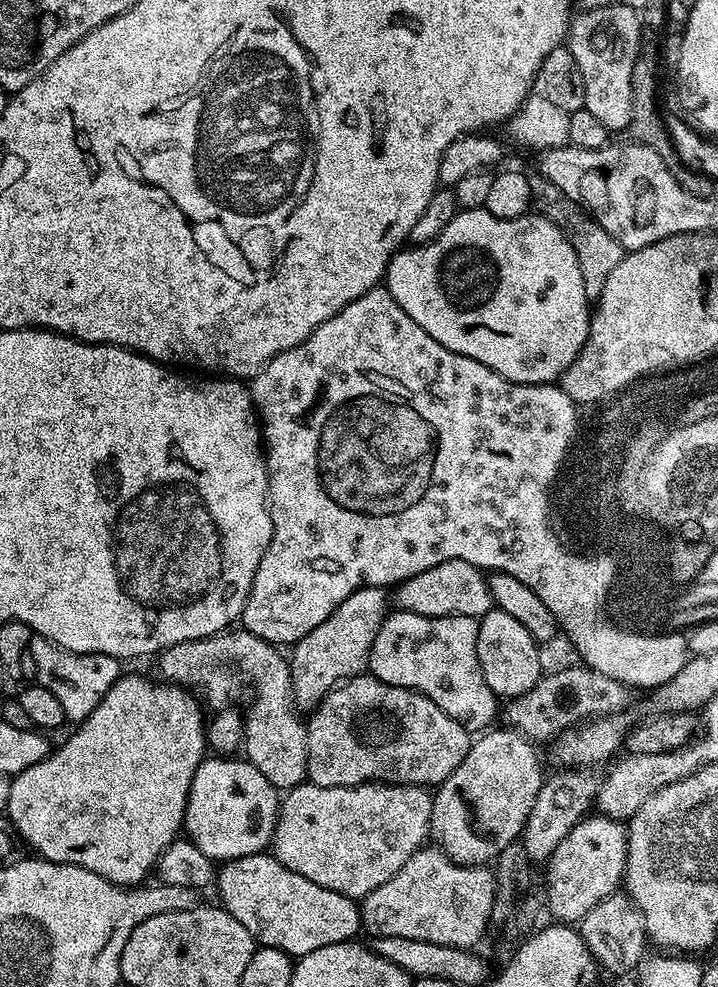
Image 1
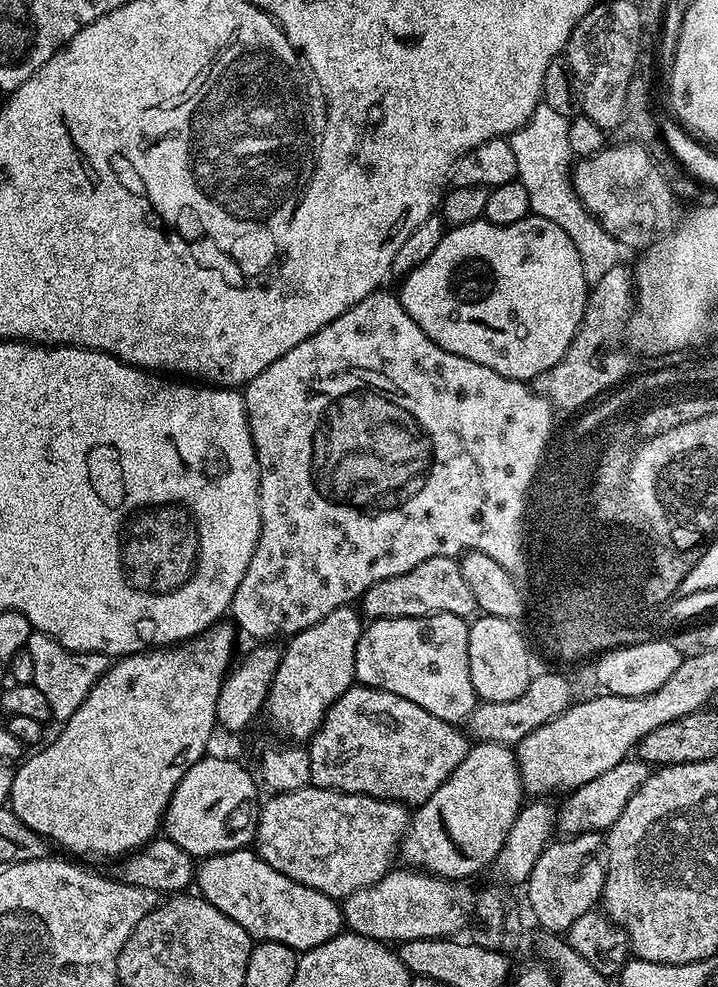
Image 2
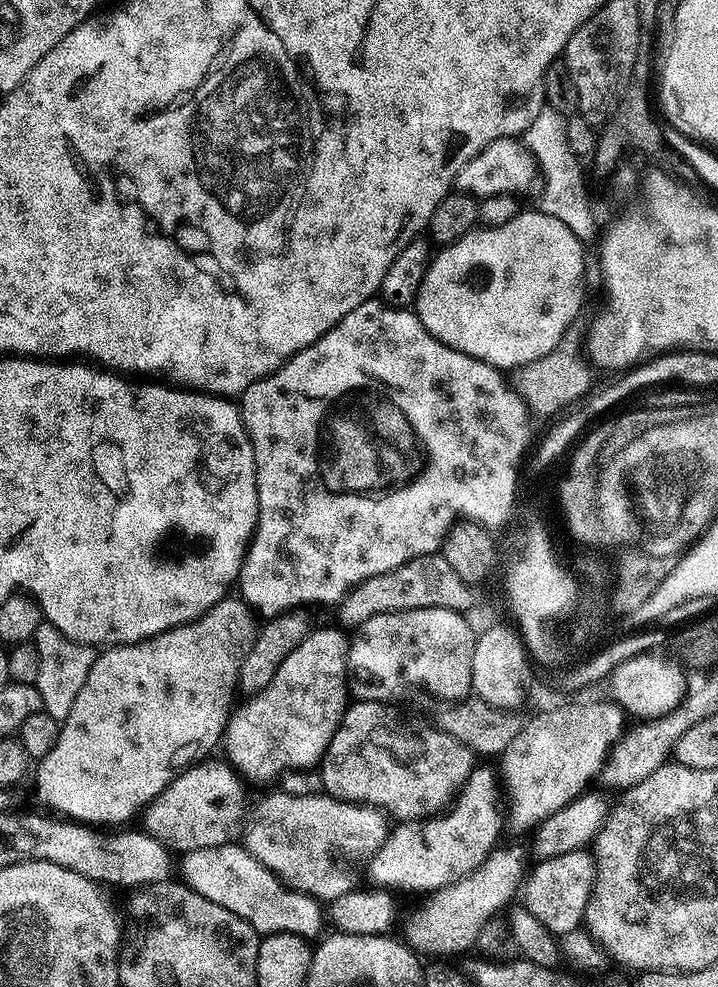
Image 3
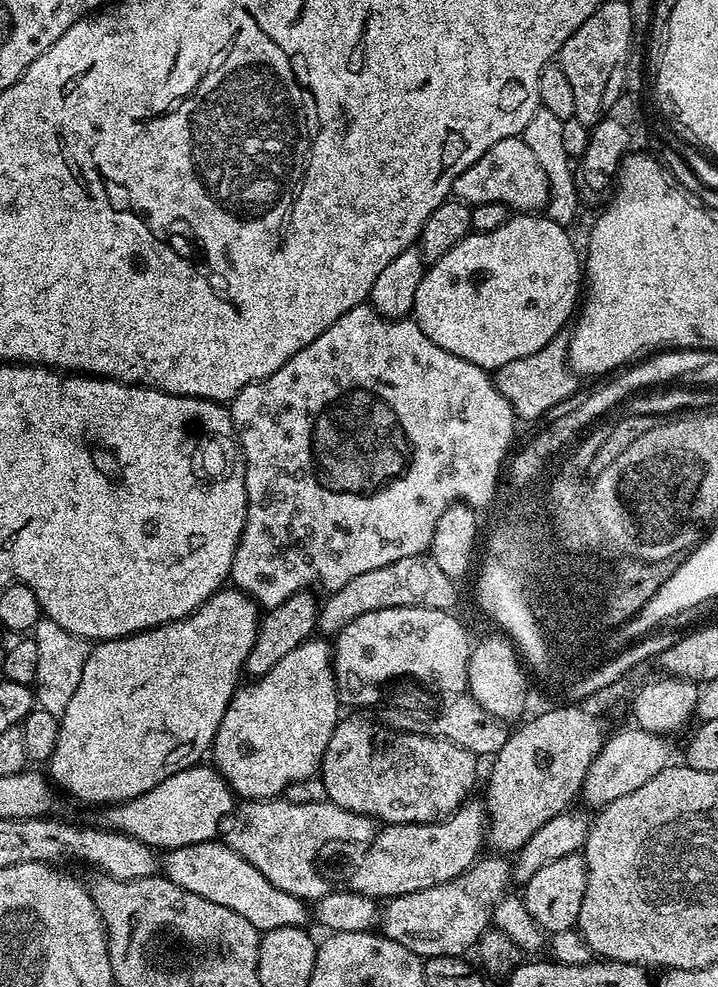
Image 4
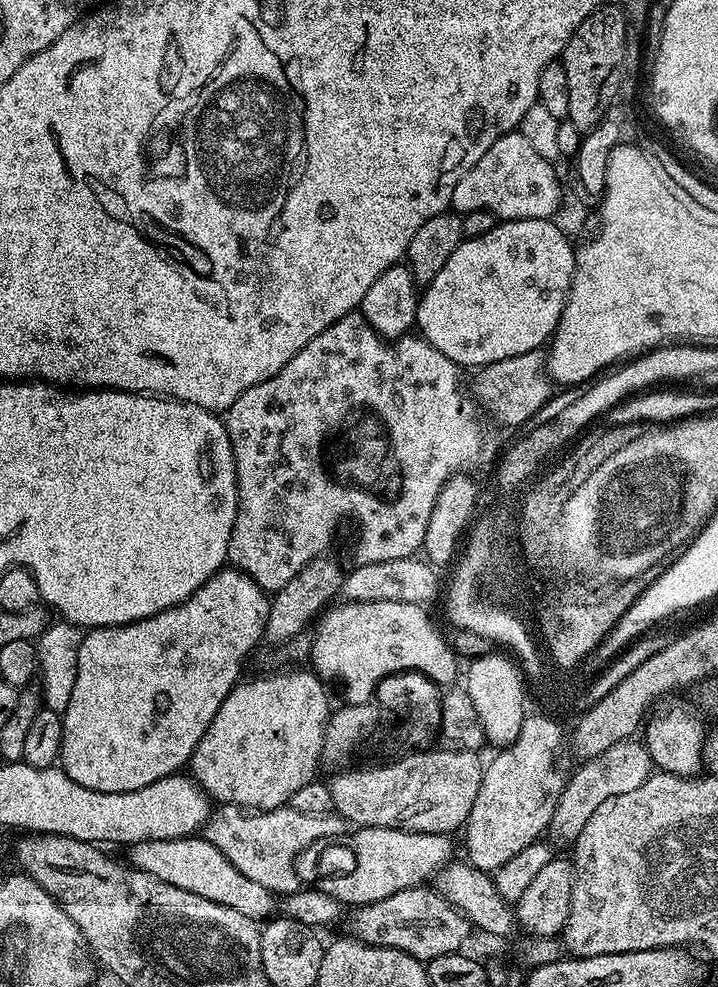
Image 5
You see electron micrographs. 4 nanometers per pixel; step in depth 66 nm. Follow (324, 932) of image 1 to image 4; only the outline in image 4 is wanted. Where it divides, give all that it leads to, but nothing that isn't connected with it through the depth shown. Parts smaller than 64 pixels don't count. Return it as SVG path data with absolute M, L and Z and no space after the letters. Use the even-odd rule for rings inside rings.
M219 839L198 842L194 846L170 848L162 856L162 874L174 886L182 886L182 890L190 890L190 894L198 894L202 898L210 898L210 902L218 902L218 906L226 906L226 910L234 910L250 922L257 933L263 934L281 928L307 925L310 912L305 901L294 898L294 894L286 894L278 890L246 858L237 854L229 844Z

